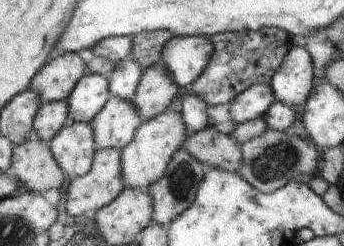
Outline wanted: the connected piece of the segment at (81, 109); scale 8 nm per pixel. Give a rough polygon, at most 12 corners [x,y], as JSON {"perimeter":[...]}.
{"perimeter":[[83,75],[66,99],[69,122],[92,124],[108,78]]}

